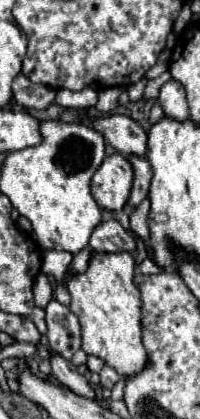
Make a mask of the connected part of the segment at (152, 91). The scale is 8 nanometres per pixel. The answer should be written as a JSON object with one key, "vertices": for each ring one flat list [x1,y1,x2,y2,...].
{"vertices":[[164,71,164,73,162,73,160,77,156,77,156,79,150,79,148,85,146,85,146,91,144,91,144,99,156,99,160,87,162,87,168,79,170,79,170,73,168,73,168,71]]}

